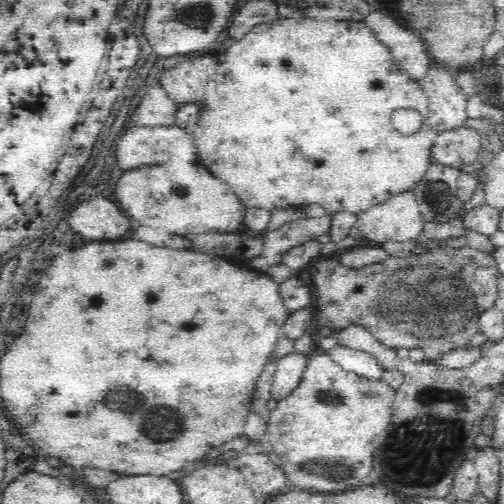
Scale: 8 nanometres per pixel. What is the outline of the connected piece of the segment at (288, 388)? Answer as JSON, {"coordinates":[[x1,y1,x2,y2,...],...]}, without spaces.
{"coordinates":[[294,352,278,360,273,376,271,398,276,401,282,400,298,386,306,370,307,359,305,354]]}

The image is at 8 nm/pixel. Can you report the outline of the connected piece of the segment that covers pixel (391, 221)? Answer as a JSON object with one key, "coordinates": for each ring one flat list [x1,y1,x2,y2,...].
{"coordinates":[[412,189,362,210,356,216,355,225,362,236,378,244,386,241,419,243,425,223]]}

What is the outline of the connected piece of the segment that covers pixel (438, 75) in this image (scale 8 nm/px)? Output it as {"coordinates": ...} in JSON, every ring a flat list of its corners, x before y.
{"coordinates":[[431,66,428,72,417,80,428,99,428,114,423,120,425,128,430,127,441,133,463,126,466,122,468,96,462,92,455,78,454,71,446,67]]}

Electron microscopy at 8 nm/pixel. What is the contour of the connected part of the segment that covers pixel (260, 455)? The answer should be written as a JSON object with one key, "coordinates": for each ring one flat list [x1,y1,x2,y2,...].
{"coordinates":[[264,452,238,454,236,469,242,472,246,483,257,497,276,494,278,490,286,489,285,473]]}

